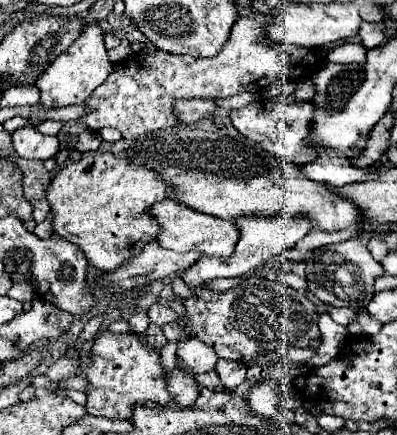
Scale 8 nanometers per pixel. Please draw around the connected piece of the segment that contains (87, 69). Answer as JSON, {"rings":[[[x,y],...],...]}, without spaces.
{"rings":[[[86,25],[84,33],[60,55],[56,61],[38,77],[36,85],[40,87],[42,79],[42,91],[40,99],[46,107],[62,107],[62,105],[82,105],[92,91],[106,81],[106,77],[112,73],[114,65],[108,59],[106,47],[104,47],[104,33],[98,25]]]}

